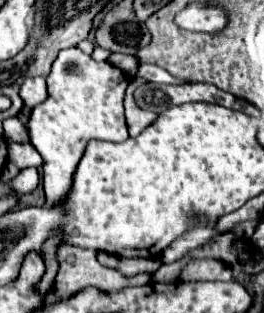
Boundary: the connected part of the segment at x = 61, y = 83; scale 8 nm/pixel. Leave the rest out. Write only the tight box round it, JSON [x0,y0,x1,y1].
[28,48,128,212]

